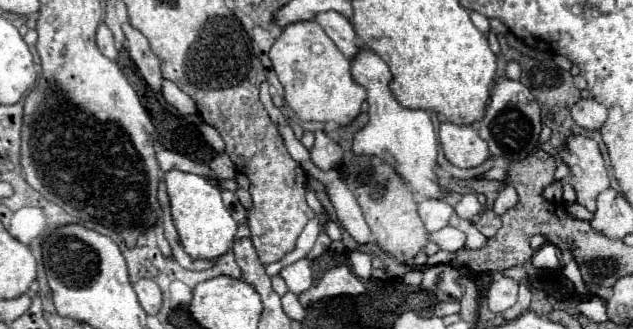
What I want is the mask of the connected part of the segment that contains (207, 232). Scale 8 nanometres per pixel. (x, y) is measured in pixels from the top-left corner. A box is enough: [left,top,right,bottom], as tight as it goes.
[166,170,238,260]

